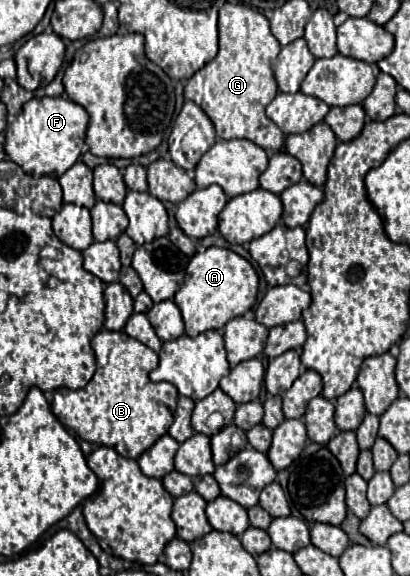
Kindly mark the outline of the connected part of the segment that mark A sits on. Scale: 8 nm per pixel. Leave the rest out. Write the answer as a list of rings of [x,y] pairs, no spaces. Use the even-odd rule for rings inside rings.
[[[208,247],[204,253],[196,253],[188,267],[186,279],[178,289],[174,303],[180,307],[186,335],[196,337],[208,329],[222,329],[230,319],[244,315],[254,307],[258,295],[258,273],[238,253],[222,247]]]

